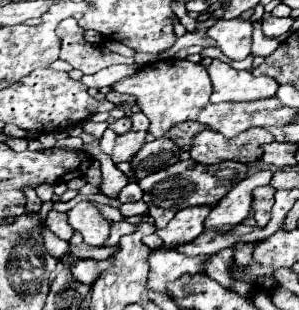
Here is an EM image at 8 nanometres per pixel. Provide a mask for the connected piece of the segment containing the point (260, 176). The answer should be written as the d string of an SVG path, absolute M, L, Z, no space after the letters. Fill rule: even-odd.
M259 170L235 186L225 194L223 200L217 202L217 206L211 210L211 214L205 218L205 228L217 228L227 230L239 222L243 222L253 206L253 190L257 186L269 186L271 184L271 170Z

